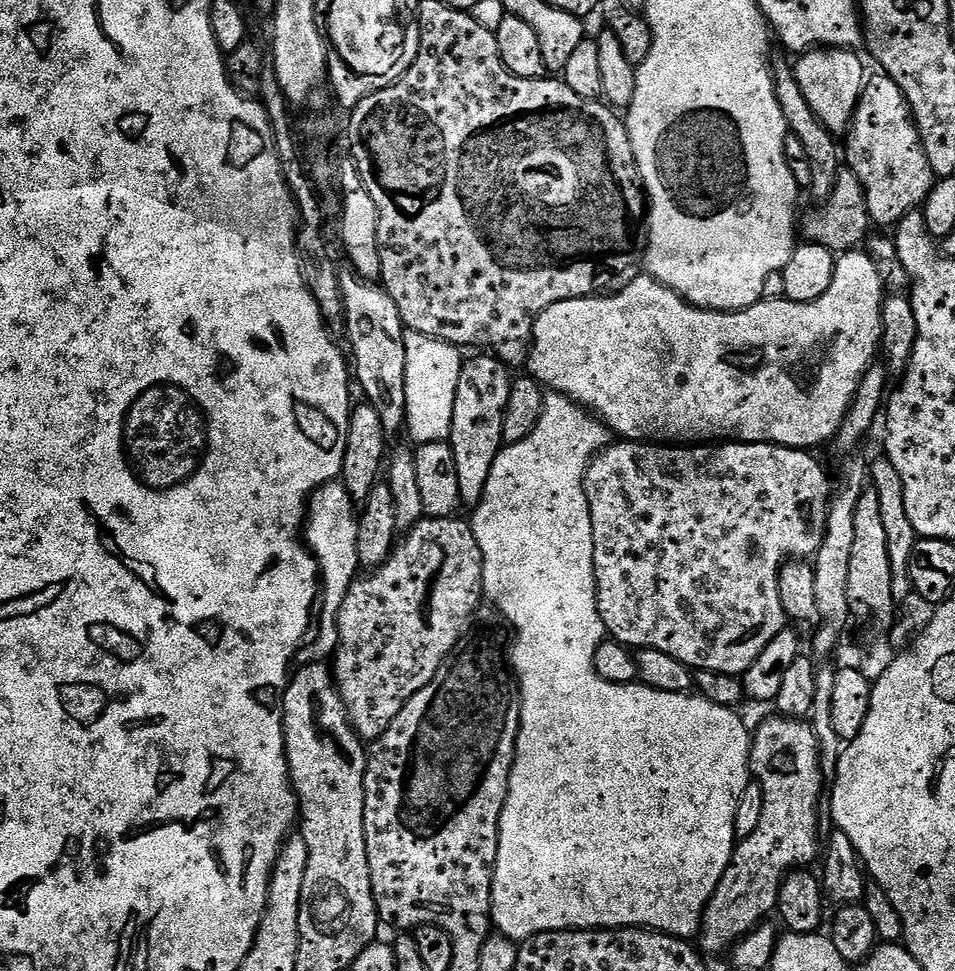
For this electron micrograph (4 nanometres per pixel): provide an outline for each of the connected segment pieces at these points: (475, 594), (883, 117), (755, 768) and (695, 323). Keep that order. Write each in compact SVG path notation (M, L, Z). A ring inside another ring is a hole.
M455 515L424 516L421 518L413 528L409 528L403 533L402 539L389 553L388 560L384 564L371 569L372 576L361 575L353 580L350 590L342 602L340 613L336 619L336 625L338 626L338 642L334 649L336 661L331 661L330 667L336 677L336 689L339 690L342 702L348 711L348 719L352 721L352 729L365 742L371 742L380 737L388 729L393 718L402 710L402 706L406 706L406 702L410 702L410 698L414 698L414 694L418 694L418 690L422 690L432 681L434 674L438 674L444 659L452 653L454 646L469 631L468 623L471 622L472 615L475 614L480 600L482 601L484 596L484 559L482 558L482 550L478 546L478 538L474 534L471 523L467 519L456 519Z
M877 74L867 77L864 93L860 95L860 105L856 107L856 113L852 116L852 126L846 133L846 164L851 175L860 179L869 217L875 223L877 220L880 224L895 226L906 213L919 209L928 197L928 191L934 183L932 167L924 153L924 143L920 141L920 131L912 119L912 109L908 106L908 100L902 94L898 82L894 82L888 76Z
M772 714L772 717L761 726L760 729L755 729L752 738L752 749L750 750L750 762L748 763L751 775L754 777L755 783L762 786L762 818L758 821L758 827L754 829L754 834L750 834L745 840L737 843L734 854L732 855L732 861L730 866L726 866L726 874L722 874L722 882L718 882L718 886L714 890L714 894L710 898L708 905L704 907L704 917L700 920L700 931L698 933L698 941L700 940L699 947L703 949L705 953L708 952L724 952L733 947L737 942L744 939L753 928L757 927L768 915L777 911L776 899L780 896L780 887L784 881L785 876L793 870L803 869L805 866L812 866L812 863L817 863L818 857L822 852L822 836L820 840L820 791L825 791L826 778L820 770L820 747L816 741L816 735L812 729L811 723L805 722L800 718L789 718L787 716L781 716L779 714Z
M848 250L837 259L834 278L830 282L830 290L822 294L822 298L814 298L814 302L794 302L777 298L777 300L757 299L748 308L740 312L713 312L711 308L695 308L683 300L672 288L655 280L653 276L641 274L636 276L621 292L613 296L593 294L577 300L554 302L536 319L532 331L530 351L528 353L527 371L533 380L539 380L545 389L562 392L582 406L594 410L611 428L617 437L628 442L640 442L651 438L656 442L743 442L746 444L780 444L784 448L802 448L816 450L819 444L833 439L840 431L840 423L852 405L854 394L858 390L861 378L868 372L878 356L878 349L884 339L882 326L882 310L886 299L884 292L884 276L880 273L881 265L873 260L864 250Z

